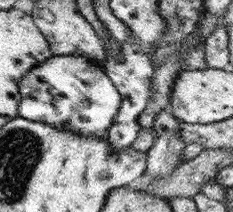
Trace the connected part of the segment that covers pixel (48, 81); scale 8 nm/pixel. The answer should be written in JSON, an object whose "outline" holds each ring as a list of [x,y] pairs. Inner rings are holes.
{"outline":[[[52,55],[46,61],[40,61],[21,78],[18,93],[18,117],[99,139],[106,136],[106,129],[112,125],[121,100],[103,68],[86,55]]]}

